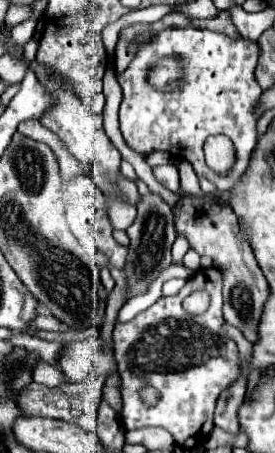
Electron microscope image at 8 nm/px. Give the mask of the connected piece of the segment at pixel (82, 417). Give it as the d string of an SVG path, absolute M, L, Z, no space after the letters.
M96 372L96 378L92 378L92 380L84 380L78 384L66 384L66 386L58 386L58 388L28 384L18 394L18 406L28 416L48 416L48 418L76 424L84 432L96 432L96 410L100 404L102 386L104 386L104 374L98 374L98 372Z

